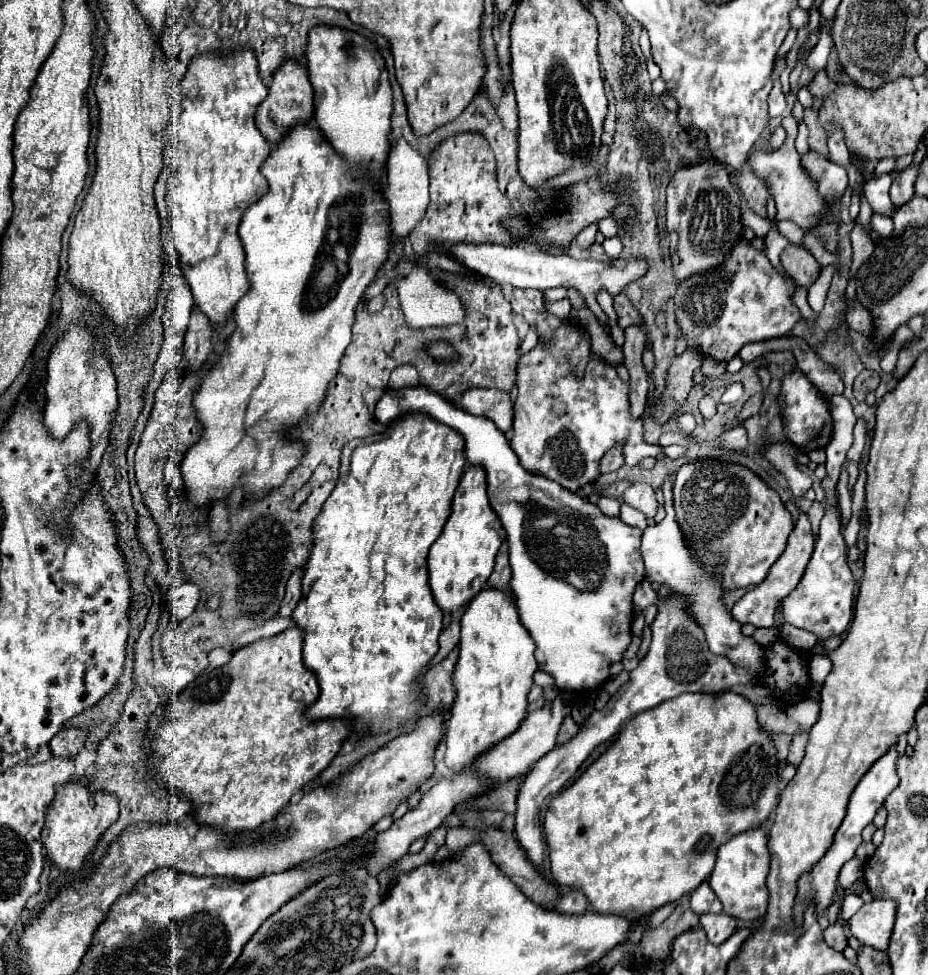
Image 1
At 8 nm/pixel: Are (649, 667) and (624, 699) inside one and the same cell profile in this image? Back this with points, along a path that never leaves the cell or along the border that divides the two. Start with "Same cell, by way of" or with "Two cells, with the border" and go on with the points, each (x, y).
Same cell, by way of (637, 683)

